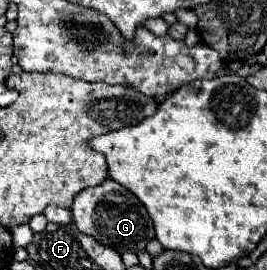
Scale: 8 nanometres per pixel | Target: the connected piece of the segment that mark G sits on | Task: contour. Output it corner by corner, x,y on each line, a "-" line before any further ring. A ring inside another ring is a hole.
105,179
101,185
83,189
75,197
71,213
81,233
95,237
101,245
107,245
119,253
143,251
145,245
155,237
153,223
147,215
147,209
139,203
135,195
131,195
123,185
115,183
113,179

